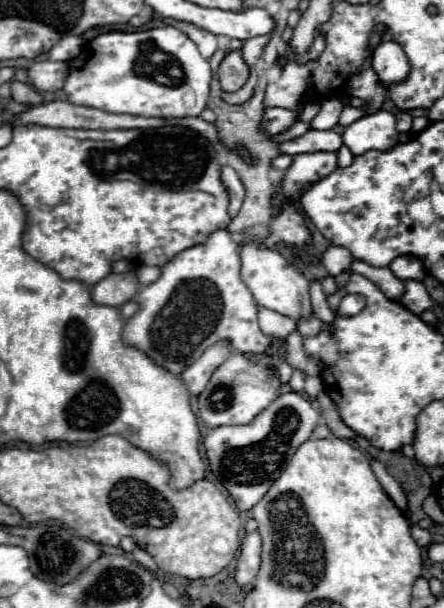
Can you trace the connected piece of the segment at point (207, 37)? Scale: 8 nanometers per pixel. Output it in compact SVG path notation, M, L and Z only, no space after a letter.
M165 19L165 23L169 25L175 25L177 29L185 31L185 35L189 35L189 39L193 39L193 43L197 45L197 49L201 51L201 55L205 59L211 59L211 55L217 51L217 37L205 29L199 29L199 27L193 27L189 23L181 23L181 21L173 21L173 19Z

